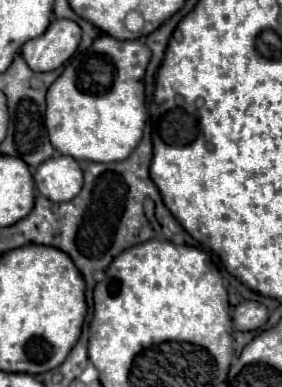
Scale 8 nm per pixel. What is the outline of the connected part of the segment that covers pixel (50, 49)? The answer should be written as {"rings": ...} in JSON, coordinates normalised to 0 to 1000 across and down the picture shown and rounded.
{"rings":[[[199,47],[170,78],[99,103],[71,140],[121,186],[170,186],[213,176],[284,114],[284,67],[262,52]]]}

